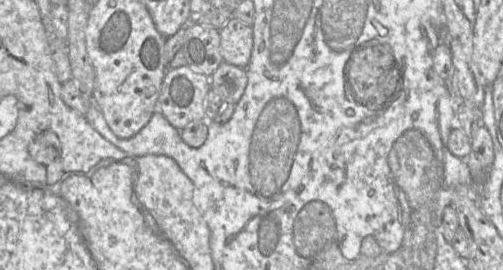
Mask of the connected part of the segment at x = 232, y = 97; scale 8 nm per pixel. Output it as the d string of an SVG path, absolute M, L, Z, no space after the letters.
M222 62L210 77L210 88L223 101L236 104L244 94L248 82L245 68Z

